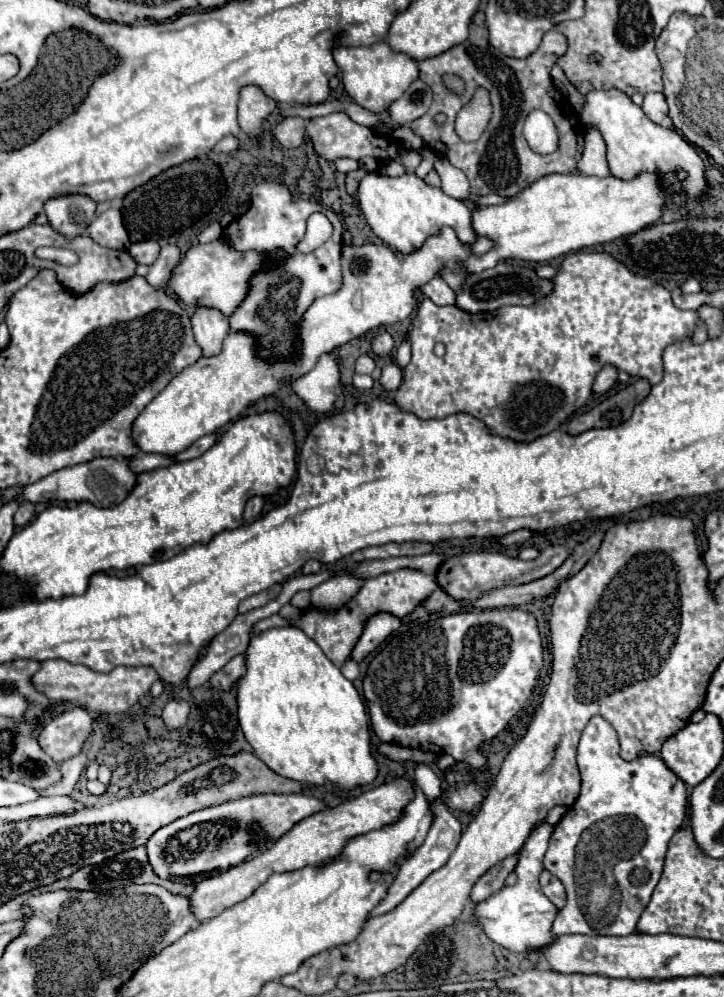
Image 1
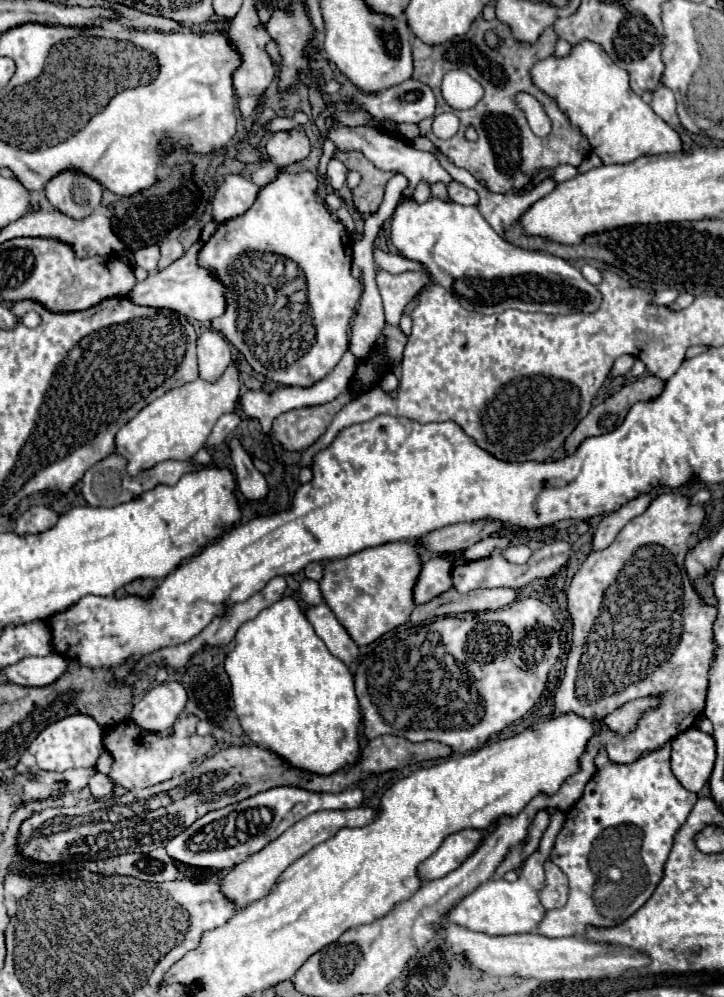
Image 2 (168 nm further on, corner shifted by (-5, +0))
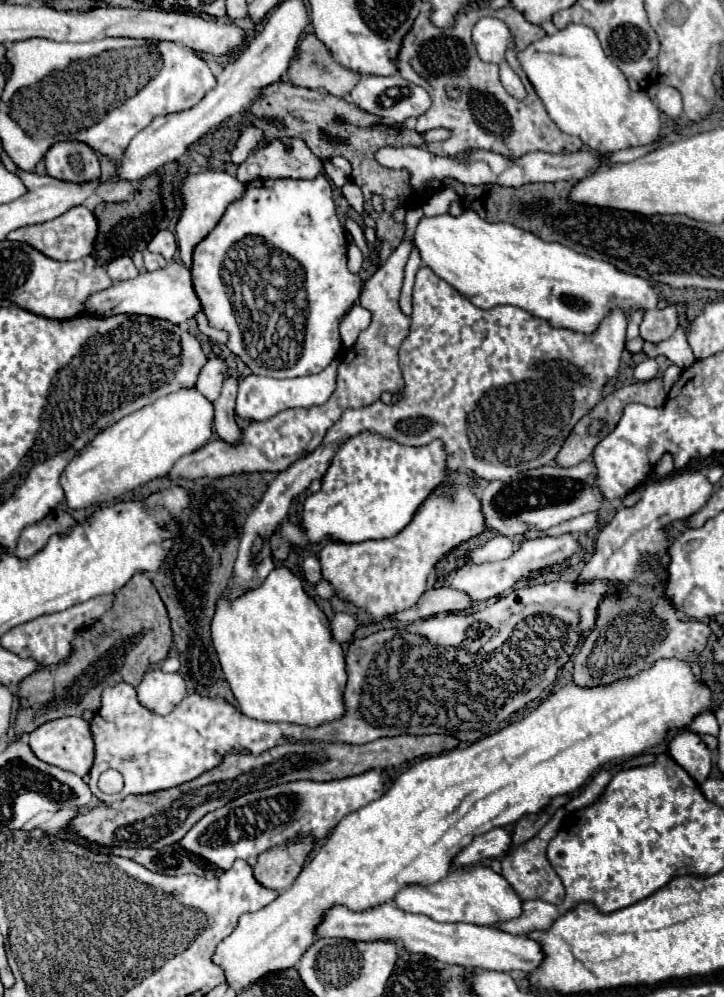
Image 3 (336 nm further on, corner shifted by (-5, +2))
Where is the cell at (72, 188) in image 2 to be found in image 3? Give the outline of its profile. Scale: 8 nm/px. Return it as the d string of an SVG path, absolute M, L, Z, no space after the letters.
M54 142L44 160L48 174L60 180L86 182L100 176L98 154L90 146L84 146L84 142Z

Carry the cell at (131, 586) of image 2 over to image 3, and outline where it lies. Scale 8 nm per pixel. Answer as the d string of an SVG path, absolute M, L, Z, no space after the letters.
M142 572L134 574L116 594L112 610L108 610L92 628L78 634L66 662L40 668L36 674L30 674L20 682L16 694L22 698L22 708L18 712L14 732L32 732L44 722L62 716L82 716L84 710L96 712L100 708L102 688L118 682L138 686L144 670L162 662L168 656L170 646L172 628L166 606L150 578Z

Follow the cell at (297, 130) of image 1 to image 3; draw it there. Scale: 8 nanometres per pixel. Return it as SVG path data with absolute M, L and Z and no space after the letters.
M286 138L286 140L274 140L272 144L260 146L258 150L254 150L240 166L236 172L236 178L244 184L252 182L252 180L266 180L266 178L302 178L302 180L312 180L316 176L320 176L322 170L322 160L316 158L308 146L298 140L298 138Z

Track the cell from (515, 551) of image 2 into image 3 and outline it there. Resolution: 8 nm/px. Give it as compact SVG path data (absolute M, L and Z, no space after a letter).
M496 536L492 540L488 540L482 548L476 548L474 552L470 552L468 560L470 562L492 562L492 560L504 560L508 556L512 556L516 552L516 542L506 538L506 536Z

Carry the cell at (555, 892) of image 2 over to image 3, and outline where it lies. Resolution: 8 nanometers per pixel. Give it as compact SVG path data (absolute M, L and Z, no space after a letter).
M558 810L550 822L540 830L540 834L536 834L536 838L524 842L524 846L518 846L512 854L502 858L502 876L508 880L508 884L514 888L514 892L522 898L522 900L544 900L550 904L560 904L564 900L564 886L558 878L558 874L554 872L554 868L550 866L548 858L546 858L546 846L548 842L556 836L562 820L566 816L566 810Z

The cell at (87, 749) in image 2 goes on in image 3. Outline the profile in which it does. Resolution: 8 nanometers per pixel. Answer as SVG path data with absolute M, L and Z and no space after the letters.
M66 716L66 718L58 718L42 724L34 732L30 732L28 742L32 752L46 764L74 772L78 776L86 776L90 772L90 766L94 760L94 740L90 734L90 724L80 716Z

